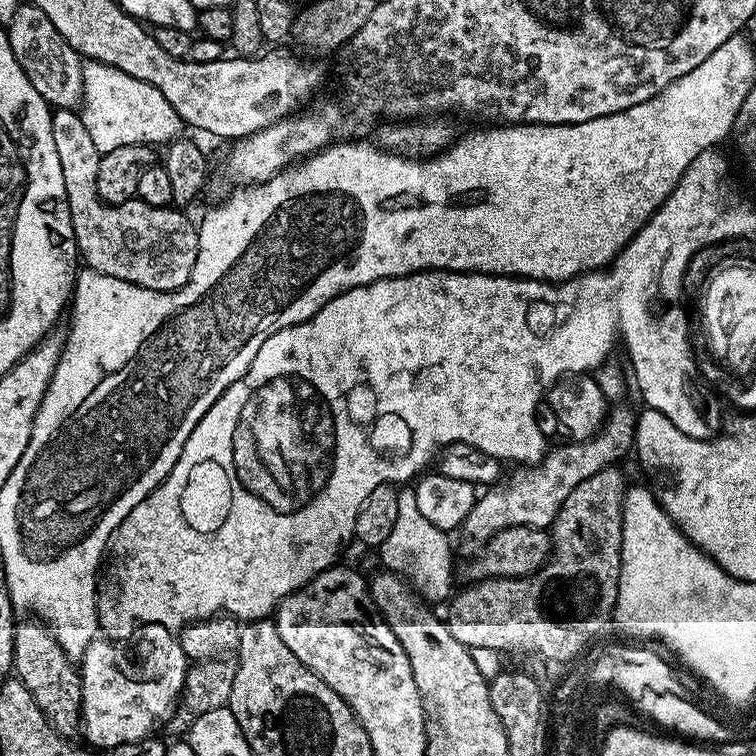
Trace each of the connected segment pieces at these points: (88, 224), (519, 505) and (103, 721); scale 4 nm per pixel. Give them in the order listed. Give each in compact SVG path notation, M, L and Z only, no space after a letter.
M58 108L51 113L50 131L54 134L54 150L56 164L62 166L62 182L64 183L64 202L70 206L70 222L75 251L85 260L87 267L93 272L101 272L104 276L118 278L122 282L137 284L159 292L175 292L192 277L194 262L198 258L197 225L191 224L184 217L183 211L169 206L159 208L133 198L121 204L106 204L98 194L98 162L101 153L98 146L90 138L90 130L86 130L84 119L79 111L70 108Z
M613 407L595 436L588 440L567 442L561 448L553 447L545 452L543 458L534 465L535 471L540 471L540 480L532 480L531 467L520 466L508 481L505 479L489 487L488 493L476 498L476 505L460 523L458 537L460 536L461 546L468 552L475 548L476 551L483 549L491 536L510 526L547 529L556 521L562 502L566 502L570 490L574 490L578 482L586 482L590 474L598 474L598 470L623 461L633 451L636 442L636 417L635 411Z
M95 638L84 652L80 673L80 722L82 736L96 748L111 750L126 742L138 742L156 723L173 711L184 688L190 661L175 640L152 652L152 660L131 660L128 652L111 638Z

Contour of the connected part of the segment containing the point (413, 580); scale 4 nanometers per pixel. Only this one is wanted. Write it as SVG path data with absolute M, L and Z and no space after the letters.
M404 486L398 491L398 518L394 521L394 530L390 530L386 542L382 542L378 549L378 555L385 569L395 572L410 581L411 587L429 605L443 605L445 601L453 595L452 588L452 544L449 533L438 530L438 526L432 525L430 521L418 510L418 498L416 497L415 487Z

